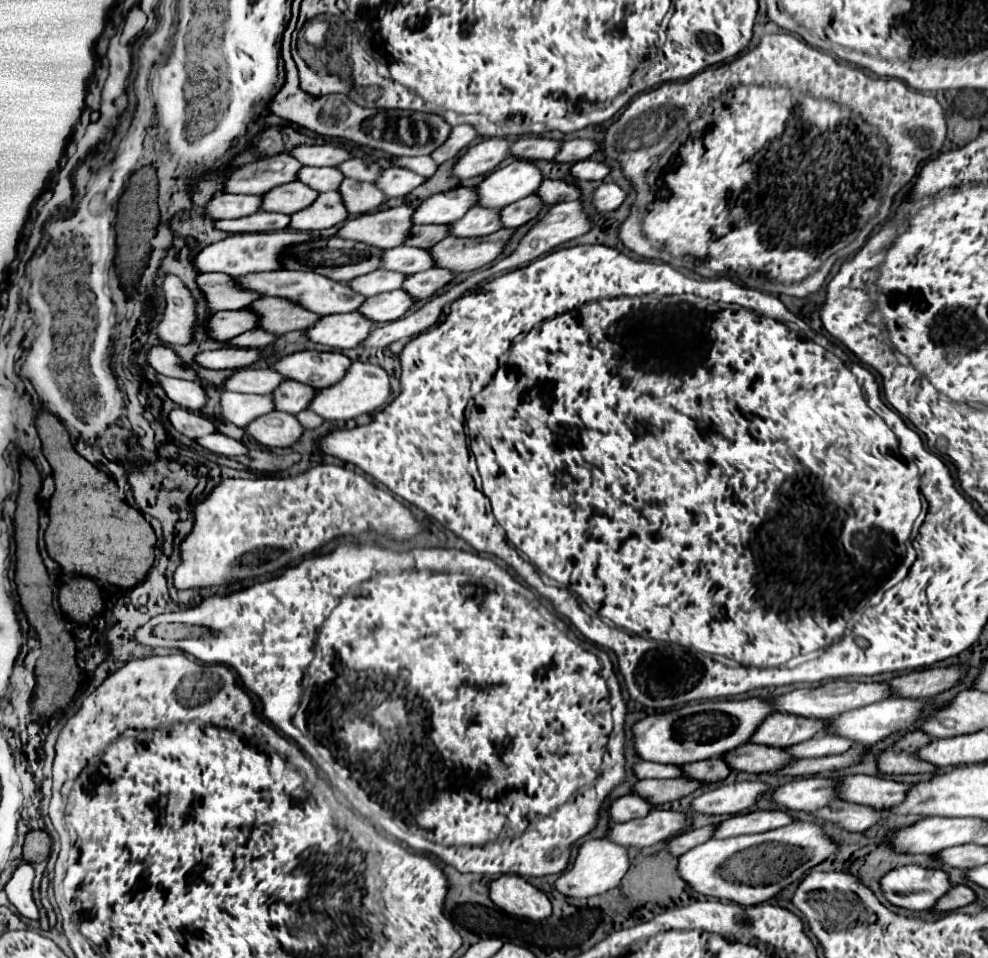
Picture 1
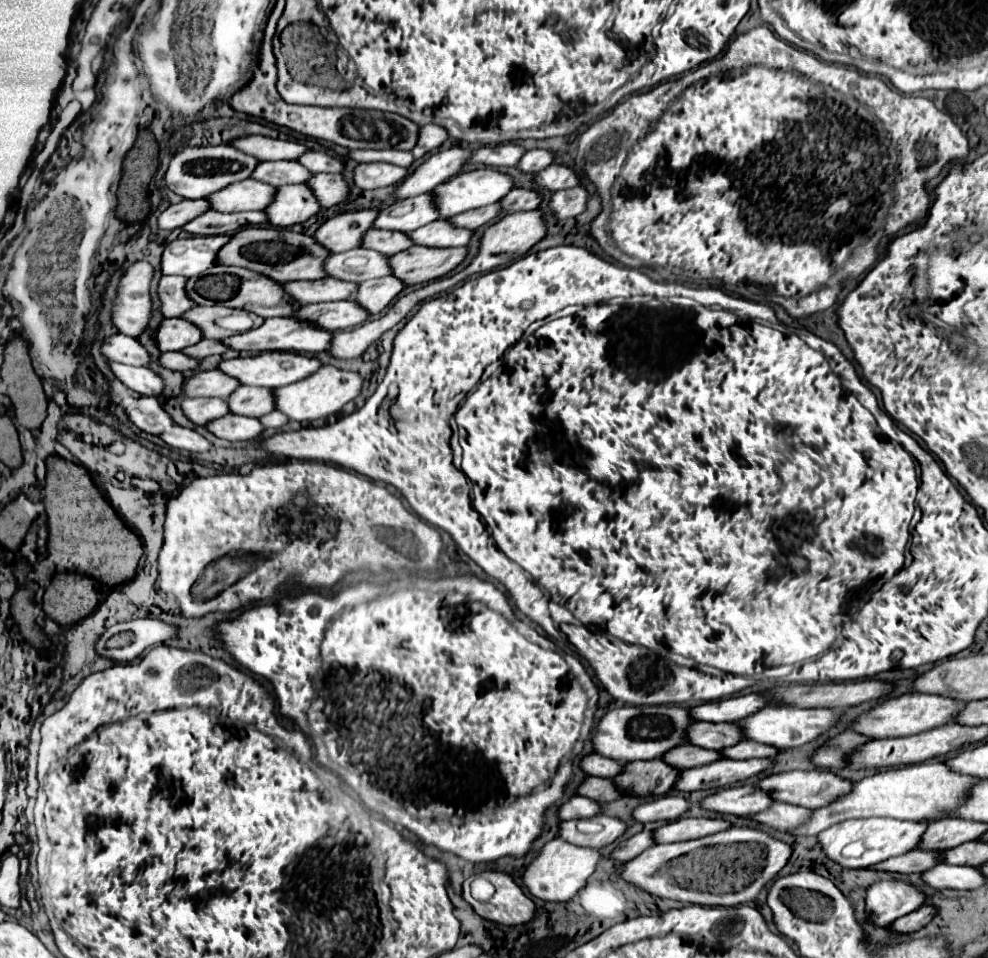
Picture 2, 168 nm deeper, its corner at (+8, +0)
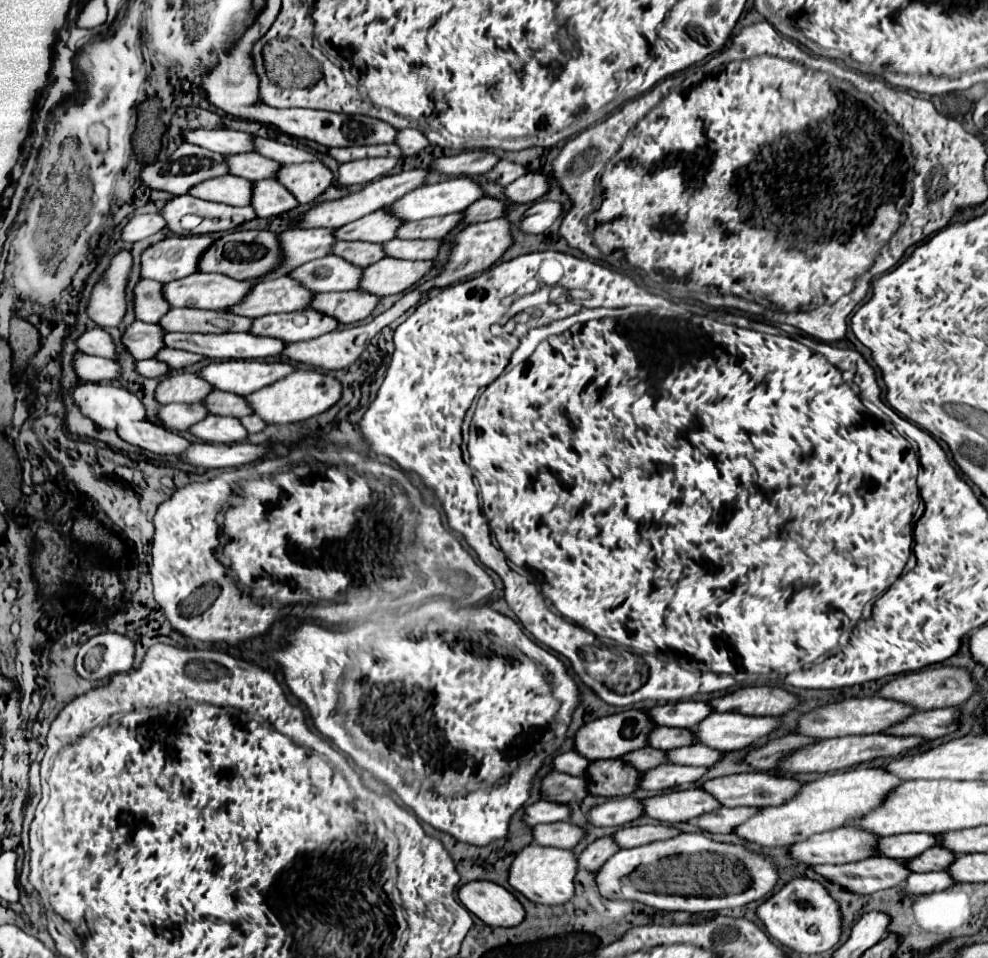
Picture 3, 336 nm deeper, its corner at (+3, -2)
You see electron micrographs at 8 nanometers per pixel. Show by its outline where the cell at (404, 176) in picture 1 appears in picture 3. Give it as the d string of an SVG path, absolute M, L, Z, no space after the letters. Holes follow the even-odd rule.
M379 156L379 158L363 158L363 160L351 160L345 164L339 164L339 182L343 186L351 184L369 184L371 180L381 178L397 164L397 158L393 156Z

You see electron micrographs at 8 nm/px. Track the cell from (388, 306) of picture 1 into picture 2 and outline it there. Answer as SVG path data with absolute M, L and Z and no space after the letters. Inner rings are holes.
M342 300L342 302L324 302L324 304L306 304L296 318L306 318L324 330L346 330L364 324L370 318L370 312L360 306L356 300Z

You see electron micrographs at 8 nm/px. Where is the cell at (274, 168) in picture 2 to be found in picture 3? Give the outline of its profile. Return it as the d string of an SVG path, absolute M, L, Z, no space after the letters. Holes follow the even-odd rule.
M241 152L241 154L225 154L225 162L229 168L229 174L245 178L245 180L263 180L263 178L275 178L275 172L281 164L275 160L269 160L265 156L259 156L257 152Z

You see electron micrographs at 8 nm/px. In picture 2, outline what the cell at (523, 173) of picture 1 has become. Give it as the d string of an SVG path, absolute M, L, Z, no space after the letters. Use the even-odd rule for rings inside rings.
M478 168L454 176L450 182L434 188L434 194L438 194L438 210L442 210L442 216L452 218L454 214L502 200L512 188L512 176L494 168Z

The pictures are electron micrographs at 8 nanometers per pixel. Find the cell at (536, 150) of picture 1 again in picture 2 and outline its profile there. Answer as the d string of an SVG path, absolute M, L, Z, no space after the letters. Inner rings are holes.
M498 144L498 146L482 146L474 150L472 162L486 164L486 166L516 166L520 158L526 154L526 150L518 144Z

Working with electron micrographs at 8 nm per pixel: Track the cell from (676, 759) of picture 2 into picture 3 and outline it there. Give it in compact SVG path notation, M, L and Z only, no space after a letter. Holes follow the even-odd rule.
M647 746L647 748L639 748L639 750L627 752L625 756L621 756L621 760L627 762L627 764L631 764L631 766L633 766L633 764L651 764L651 766L633 766L633 768L637 768L639 772L643 772L645 768L653 768L653 766L663 764L663 762L665 762L665 752Z

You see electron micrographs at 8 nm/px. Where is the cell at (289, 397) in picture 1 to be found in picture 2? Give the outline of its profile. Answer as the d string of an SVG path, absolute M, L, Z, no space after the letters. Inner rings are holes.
M240 386L230 398L232 414L240 416L254 416L260 418L262 414L270 414L276 410L276 396L272 388L258 388L258 386Z

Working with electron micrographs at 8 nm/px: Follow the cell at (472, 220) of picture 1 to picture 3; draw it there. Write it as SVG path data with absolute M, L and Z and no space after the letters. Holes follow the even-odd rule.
M389 240L383 244L385 256L399 260L433 260L439 250L439 240Z

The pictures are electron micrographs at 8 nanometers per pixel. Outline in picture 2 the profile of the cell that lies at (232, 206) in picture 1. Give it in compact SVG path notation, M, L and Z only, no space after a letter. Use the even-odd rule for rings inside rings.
M200 198L200 200L182 200L178 204L168 206L160 216L158 216L158 226L162 230L174 230L180 228L184 224L188 224L190 220L194 220L196 216L204 214L206 210L210 210L210 202Z

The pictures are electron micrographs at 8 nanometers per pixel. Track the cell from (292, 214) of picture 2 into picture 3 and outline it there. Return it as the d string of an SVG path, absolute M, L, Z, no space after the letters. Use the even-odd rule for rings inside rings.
M275 178L257 180L251 182L251 186L251 206L259 218L279 216L297 208L295 196L291 196L291 192L287 192L287 188L283 188Z

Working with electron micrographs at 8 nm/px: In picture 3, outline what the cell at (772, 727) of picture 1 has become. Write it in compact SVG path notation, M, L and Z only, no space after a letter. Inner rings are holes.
M661 726L661 728L651 730L651 734L647 736L647 744L651 748L657 748L657 750L671 750L671 748L695 744L695 738L687 728Z

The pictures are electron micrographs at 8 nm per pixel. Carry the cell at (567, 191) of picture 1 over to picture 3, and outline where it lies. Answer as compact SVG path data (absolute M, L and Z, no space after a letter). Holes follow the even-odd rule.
M481 198L473 202L469 208L461 212L461 224L475 224L475 222L487 222L493 218L501 218L505 214L505 204L495 198Z

